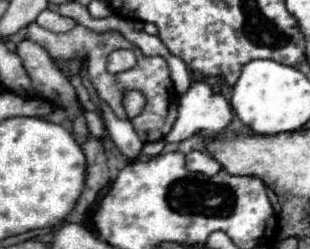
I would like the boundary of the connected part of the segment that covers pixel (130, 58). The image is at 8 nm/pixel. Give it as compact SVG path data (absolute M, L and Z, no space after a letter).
M116 50L108 56L108 70L112 74L122 72L122 70L130 70L136 66L136 56L132 50Z

